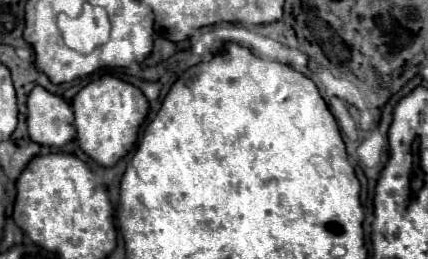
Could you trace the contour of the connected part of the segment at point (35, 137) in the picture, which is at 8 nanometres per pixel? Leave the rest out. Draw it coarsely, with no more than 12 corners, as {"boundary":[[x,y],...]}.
{"boundary":[[35,86],[27,100],[33,142],[61,148],[75,138],[73,110]]}

